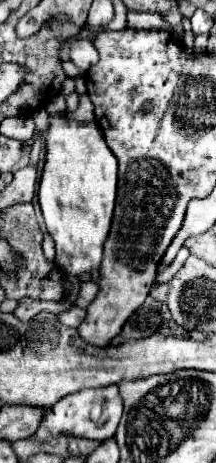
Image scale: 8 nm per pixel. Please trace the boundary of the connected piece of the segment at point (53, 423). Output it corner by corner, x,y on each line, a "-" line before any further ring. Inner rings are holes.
108,385
108,387
100,387
100,389
84,389
72,395
62,397
58,403
54,403
46,417
42,419
42,425
38,427
38,431
32,435
36,441
44,443
56,437
82,437
82,439
98,439
98,441
106,441
110,437
114,437
118,421
120,421
120,393
118,393
118,385

